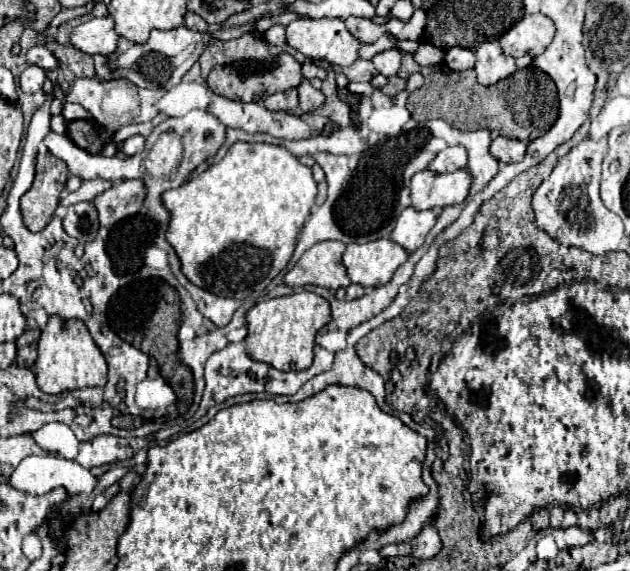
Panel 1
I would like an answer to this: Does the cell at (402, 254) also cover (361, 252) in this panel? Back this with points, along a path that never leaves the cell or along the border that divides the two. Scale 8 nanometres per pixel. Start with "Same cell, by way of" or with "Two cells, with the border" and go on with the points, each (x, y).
Same cell, by way of (381, 254)

